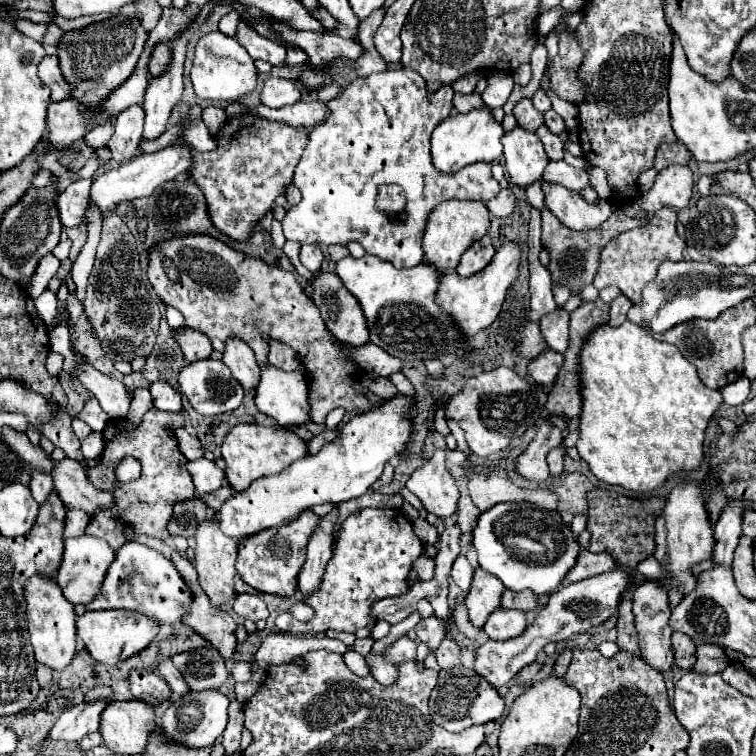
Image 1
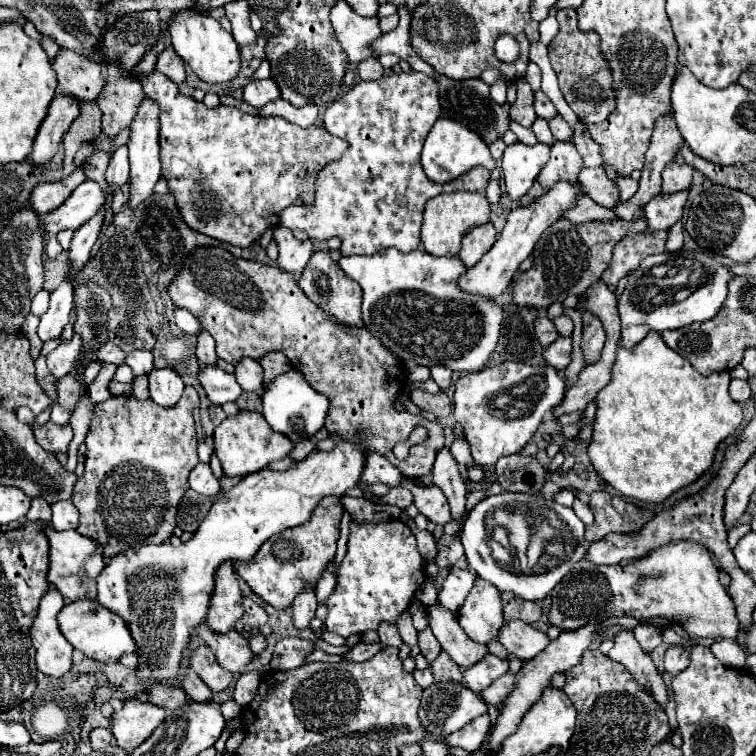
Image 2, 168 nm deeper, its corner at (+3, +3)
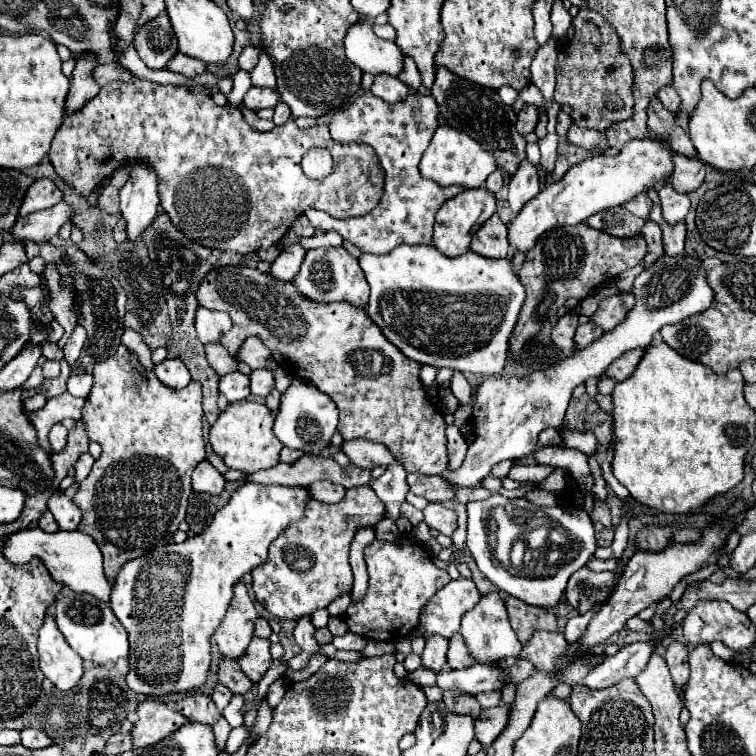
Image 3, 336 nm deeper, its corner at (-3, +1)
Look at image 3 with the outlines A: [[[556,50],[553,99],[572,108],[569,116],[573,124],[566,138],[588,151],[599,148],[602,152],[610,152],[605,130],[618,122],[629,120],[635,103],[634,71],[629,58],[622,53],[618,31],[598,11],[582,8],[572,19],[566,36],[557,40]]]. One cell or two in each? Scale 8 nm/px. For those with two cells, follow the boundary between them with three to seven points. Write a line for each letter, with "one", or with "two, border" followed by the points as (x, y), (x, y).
A: two, border (573, 123), (582, 128), (598, 129), (603, 132)

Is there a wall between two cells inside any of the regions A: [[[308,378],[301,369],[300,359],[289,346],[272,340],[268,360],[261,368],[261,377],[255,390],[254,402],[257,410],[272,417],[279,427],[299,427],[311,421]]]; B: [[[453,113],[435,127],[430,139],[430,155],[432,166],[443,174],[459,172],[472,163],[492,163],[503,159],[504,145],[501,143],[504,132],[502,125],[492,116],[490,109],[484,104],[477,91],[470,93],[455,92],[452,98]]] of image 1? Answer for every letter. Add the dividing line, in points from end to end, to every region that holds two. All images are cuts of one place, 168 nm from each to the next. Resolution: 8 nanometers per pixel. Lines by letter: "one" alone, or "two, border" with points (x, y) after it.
A: two, border (266, 363), (287, 371), (300, 369)
B: two, border (486, 106), (463, 113), (455, 112)

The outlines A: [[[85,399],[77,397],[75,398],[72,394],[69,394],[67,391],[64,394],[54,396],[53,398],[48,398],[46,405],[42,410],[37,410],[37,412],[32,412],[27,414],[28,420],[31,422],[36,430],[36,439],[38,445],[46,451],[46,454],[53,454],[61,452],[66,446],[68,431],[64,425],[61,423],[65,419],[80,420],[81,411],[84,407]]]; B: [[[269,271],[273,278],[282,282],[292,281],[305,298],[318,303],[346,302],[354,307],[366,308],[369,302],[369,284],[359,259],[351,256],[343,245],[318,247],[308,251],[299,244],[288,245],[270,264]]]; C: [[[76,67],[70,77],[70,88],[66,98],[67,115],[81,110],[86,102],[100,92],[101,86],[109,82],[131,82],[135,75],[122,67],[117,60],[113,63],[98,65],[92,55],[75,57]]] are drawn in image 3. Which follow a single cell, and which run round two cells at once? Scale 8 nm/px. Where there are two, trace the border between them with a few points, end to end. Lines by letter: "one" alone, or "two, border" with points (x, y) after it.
A: two, border (60, 423), (57, 422), (49, 430), (47, 436), (50, 449), (53, 452)
B: two, border (307, 251), (299, 266), (292, 280)
C: two, border (97, 65), (93, 68), (92, 75), (100, 87)

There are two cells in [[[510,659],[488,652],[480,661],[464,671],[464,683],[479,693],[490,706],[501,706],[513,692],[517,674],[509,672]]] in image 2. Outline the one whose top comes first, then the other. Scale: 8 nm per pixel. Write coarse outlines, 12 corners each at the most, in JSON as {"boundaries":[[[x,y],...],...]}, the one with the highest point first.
{"boundaries":[[[488,652],[465,669],[464,683],[481,694],[509,671],[509,660]],[[506,672],[481,692],[485,703],[501,706],[513,692],[517,674]]]}

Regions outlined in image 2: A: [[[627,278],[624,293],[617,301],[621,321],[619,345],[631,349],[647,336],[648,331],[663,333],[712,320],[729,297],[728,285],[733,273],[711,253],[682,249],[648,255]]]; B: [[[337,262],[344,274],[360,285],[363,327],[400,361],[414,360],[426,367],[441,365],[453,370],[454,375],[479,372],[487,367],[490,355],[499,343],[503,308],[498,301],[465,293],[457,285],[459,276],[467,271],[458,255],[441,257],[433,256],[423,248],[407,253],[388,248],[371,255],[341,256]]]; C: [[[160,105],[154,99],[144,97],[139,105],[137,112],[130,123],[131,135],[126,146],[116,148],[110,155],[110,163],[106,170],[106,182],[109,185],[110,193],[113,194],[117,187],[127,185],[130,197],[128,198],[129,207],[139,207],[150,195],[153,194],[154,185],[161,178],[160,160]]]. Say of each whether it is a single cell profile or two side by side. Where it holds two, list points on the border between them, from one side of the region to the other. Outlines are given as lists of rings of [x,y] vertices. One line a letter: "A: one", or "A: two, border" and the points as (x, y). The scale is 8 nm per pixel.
A: one
B: one
C: two, border (127, 145), (129, 164), (127, 184)

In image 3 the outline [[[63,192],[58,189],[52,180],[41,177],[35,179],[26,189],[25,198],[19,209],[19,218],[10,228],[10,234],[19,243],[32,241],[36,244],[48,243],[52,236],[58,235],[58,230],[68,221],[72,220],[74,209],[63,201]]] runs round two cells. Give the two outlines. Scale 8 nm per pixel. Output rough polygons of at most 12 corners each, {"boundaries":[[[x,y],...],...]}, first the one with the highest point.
{"boundaries":[[[35,179],[26,189],[19,217],[63,201],[52,180]],[[64,201],[17,218],[10,234],[19,243],[48,243],[72,220]]]}

